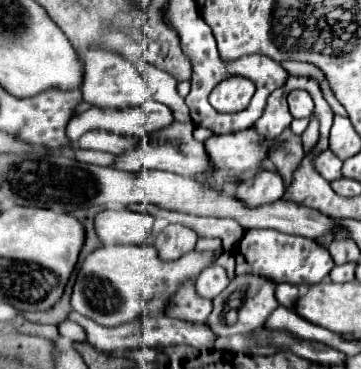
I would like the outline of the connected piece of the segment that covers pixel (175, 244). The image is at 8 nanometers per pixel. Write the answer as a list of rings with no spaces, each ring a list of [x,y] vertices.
[[[166,225],[162,229],[162,233],[154,235],[152,243],[158,249],[158,253],[162,255],[162,259],[170,261],[170,259],[178,259],[186,251],[194,249],[196,239],[198,239],[196,233],[184,225]]]

